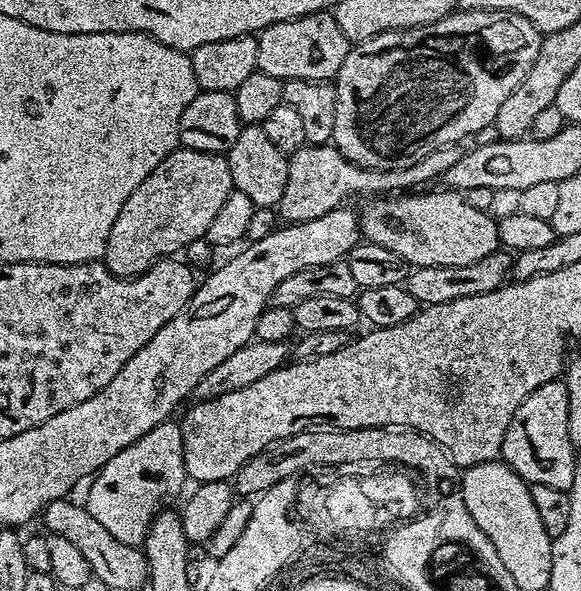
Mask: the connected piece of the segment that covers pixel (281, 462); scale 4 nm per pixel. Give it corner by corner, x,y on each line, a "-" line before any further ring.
386,425
361,429
313,427
275,441
273,445
266,446
262,451
258,451
258,455
242,463
234,478
234,489
240,497
252,497
266,492
270,487
274,487
274,483
295,473
308,471
313,467
332,467
328,465
356,467
359,466
356,465
359,461
393,461
396,464
393,466
407,467
417,474
425,473
428,477
455,478
458,473
457,466
452,464
452,456
444,450
443,445
416,429

